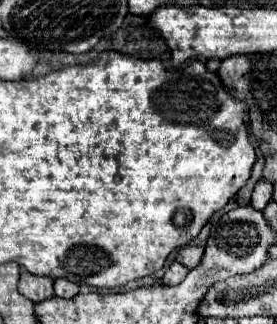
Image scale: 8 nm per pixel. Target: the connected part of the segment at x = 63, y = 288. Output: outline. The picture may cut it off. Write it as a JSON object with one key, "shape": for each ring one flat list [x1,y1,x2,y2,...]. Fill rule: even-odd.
{"shape":[[56,279,54,281,54,293,58,295,58,297,74,297,74,295,78,295,78,291,80,291,80,287,78,285,74,285,72,281,66,281,66,279]]}

